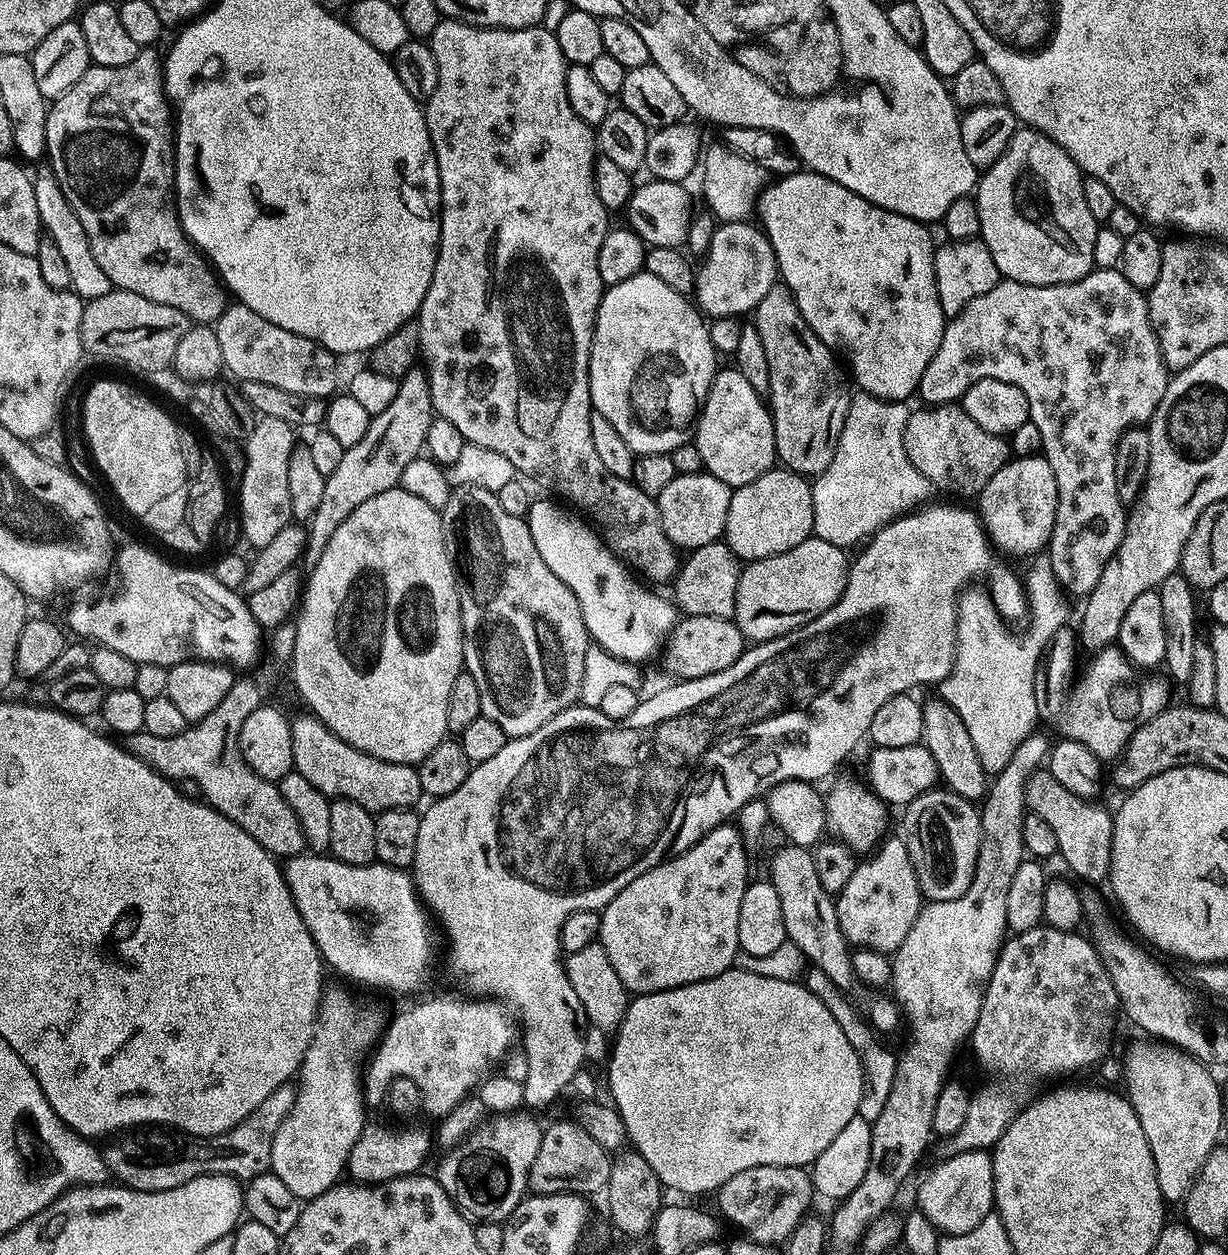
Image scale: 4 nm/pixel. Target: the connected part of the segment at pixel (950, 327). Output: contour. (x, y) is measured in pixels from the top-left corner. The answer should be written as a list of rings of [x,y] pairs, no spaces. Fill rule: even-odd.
[[[1096,268],[1080,280],[1069,284],[1055,284],[1054,286],[1030,286],[1022,282],[1001,279],[994,286],[994,290],[986,290],[986,294],[978,294],[971,302],[961,310],[958,315],[951,317],[944,325],[942,342],[938,346],[938,354],[930,358],[930,366],[926,366],[926,374],[922,374],[922,382],[918,389],[923,403],[928,406],[947,404],[959,401],[974,386],[974,382],[983,380],[1001,380],[1010,382],[1022,390],[1028,399],[1028,414],[1038,426],[1044,443],[1042,455],[1050,462],[1050,470],[1054,470],[1054,482],[1058,486],[1058,510],[1056,511],[1056,525],[1052,531],[1050,541],[1050,559],[1052,569],[1056,572],[1061,585],[1069,591],[1074,590],[1087,594],[1092,587],[1102,578],[1102,570],[1106,562],[1118,550],[1118,546],[1124,537],[1124,522],[1126,519],[1126,506],[1118,498],[1118,482],[1114,474],[1114,462],[1116,461],[1116,443],[1120,440],[1120,433],[1137,422],[1147,422],[1152,419],[1152,409],[1162,402],[1162,394],[1166,394],[1166,386],[1170,379],[1170,373],[1164,359],[1160,354],[1160,347],[1152,329],[1150,314],[1148,313],[1148,298],[1141,289],[1130,286],[1126,278],[1116,268]]]

